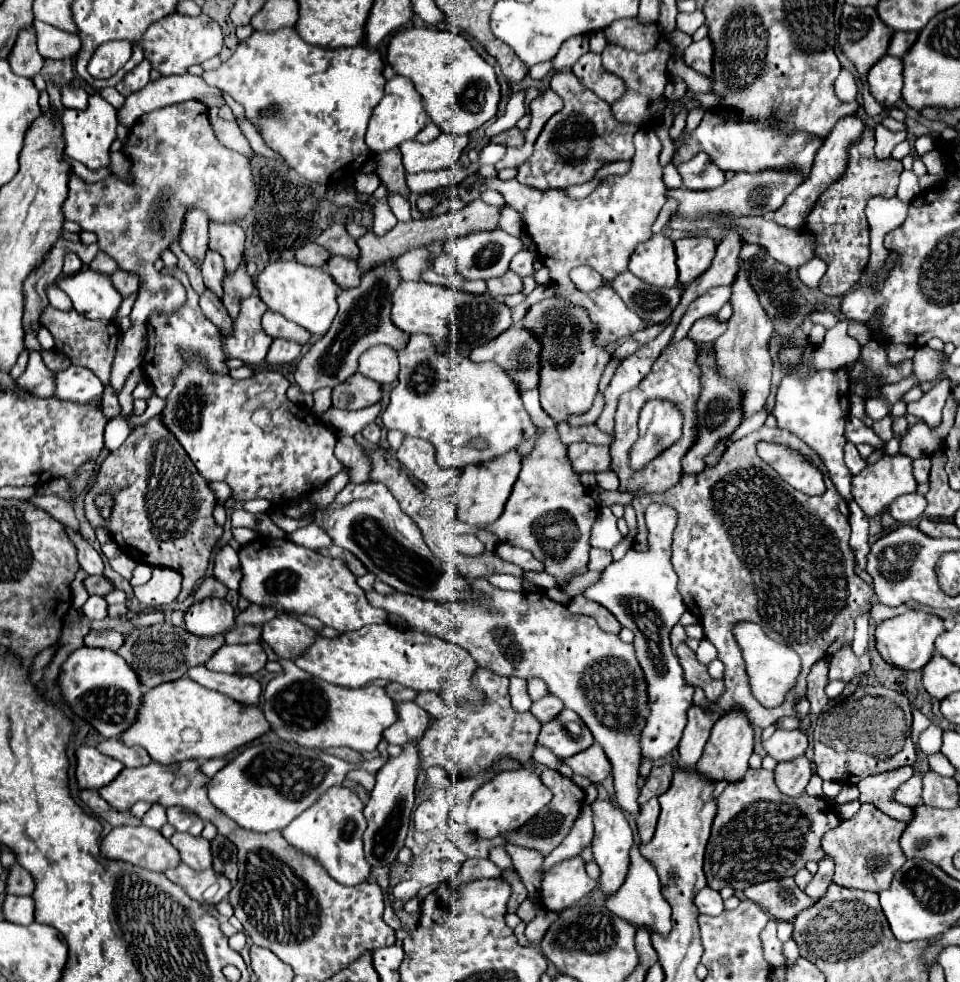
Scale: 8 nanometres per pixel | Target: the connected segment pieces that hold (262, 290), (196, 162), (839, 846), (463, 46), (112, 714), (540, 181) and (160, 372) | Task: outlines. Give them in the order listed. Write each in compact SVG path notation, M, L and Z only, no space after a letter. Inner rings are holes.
M298 261L268 263L258 275L256 287L260 299L268 305L268 309L282 313L288 321L294 321L296 325L304 327L308 333L318 337L322 337L322 333L328 333L338 313L338 285L320 267L304 267Z
M182 101L178 105L168 105L158 111L146 113L136 121L130 129L128 141L124 145L124 155L130 159L130 179L124 181L118 175L110 175L96 183L82 181L76 173L70 173L68 181L68 199L64 201L64 219L80 225L82 231L92 231L98 235L98 247L116 259L120 269L134 271L138 275L148 277L152 273L154 263L160 259L160 253L172 245L172 241L180 239L186 213L192 209L200 209L208 215L210 221L232 221L238 223L246 217L256 205L256 183L252 181L250 161L226 149L208 119L206 105L202 101Z
M864 803L852 819L840 821L840 825L836 829L830 829L822 839L822 849L828 855L832 855L836 863L834 883L840 887L874 893L888 889L894 873L906 861L900 849L900 837L906 827L908 827L906 821L896 821L894 817L882 813L872 803Z
M424 27L400 29L388 43L386 61L398 75L414 83L430 119L446 133L468 135L496 115L500 101L496 73L458 33Z
M80 647L72 651L60 667L58 685L62 699L72 709L72 713L90 723L106 739L118 737L134 723L142 699L142 687L136 679L136 673L118 653L110 649Z
M556 71L550 77L550 89L562 97L564 107L544 125L534 145L532 157L528 157L528 161L518 167L516 179L520 183L538 191L564 189L574 183L590 181L594 173L608 161L630 161L634 157L632 137L636 133L636 127L620 125L614 119L610 105L596 97L596 93L580 85L572 71Z
M162 269L164 275L174 275L184 287L186 287L186 303L174 311L174 313L154 313L148 319L148 351L146 351L146 361L142 363L142 371L144 375L150 379L154 393L158 397L166 397L172 391L172 379L176 377L176 373L182 369L182 359L178 349L188 349L188 351L200 351L206 359L208 365L216 371L226 375L230 369L226 365L226 353L224 353L224 335L222 331L210 321L206 319L206 315L202 313L200 305L198 305L198 295L196 291L190 287L188 277L184 271L180 269Z

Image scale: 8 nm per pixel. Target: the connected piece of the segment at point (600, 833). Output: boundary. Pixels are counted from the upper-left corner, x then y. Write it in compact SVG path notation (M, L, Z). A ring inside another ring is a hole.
M594 801L592 803L592 809L594 809L594 827L596 827L596 833L594 833L594 839L592 839L592 851L594 851L594 861L598 863L602 875L598 879L598 887L600 891L610 897L612 893L616 893L622 883L624 883L624 877L628 873L628 849L632 847L634 839L632 839L632 829L624 817L624 813L620 811L620 807L612 801Z

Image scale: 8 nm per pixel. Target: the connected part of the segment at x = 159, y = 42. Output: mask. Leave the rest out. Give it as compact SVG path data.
M172 13L146 29L140 47L144 49L144 59L152 61L152 69L156 69L160 75L183 74L188 71L188 67L200 65L220 53L222 29L212 17L204 13L196 17Z

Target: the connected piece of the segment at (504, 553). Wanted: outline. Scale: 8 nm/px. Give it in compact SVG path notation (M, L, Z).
M500 543L500 545L496 547L496 553L498 553L504 561L514 563L514 565L520 565L524 571L526 571L526 569L534 569L534 571L542 571L542 569L544 569L544 565L542 565L540 561L536 561L536 559L532 557L532 553L520 549L520 547L514 547L514 545L508 545L508 543Z

